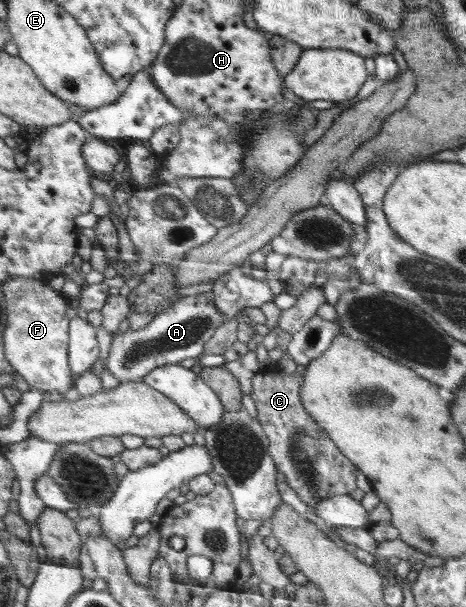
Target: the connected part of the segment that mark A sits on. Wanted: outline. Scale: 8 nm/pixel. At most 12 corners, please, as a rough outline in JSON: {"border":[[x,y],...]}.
{"border":[[210,292],[180,297],[141,330],[111,335],[120,383],[202,356],[228,320]]}

